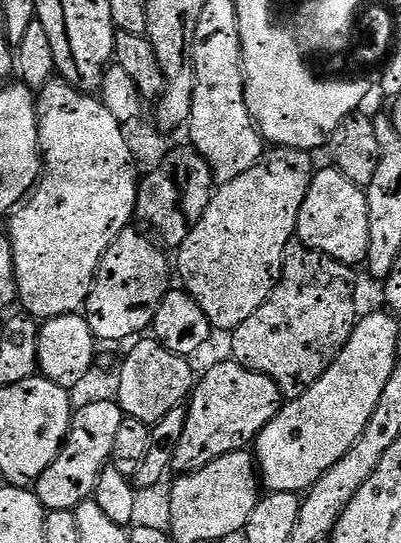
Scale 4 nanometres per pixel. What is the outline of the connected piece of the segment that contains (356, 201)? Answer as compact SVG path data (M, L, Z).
M319 167L304 198L304 206L300 206L296 236L301 247L320 252L340 264L361 265L370 245L368 202L363 185L352 182L352 178L348 178L339 168Z

